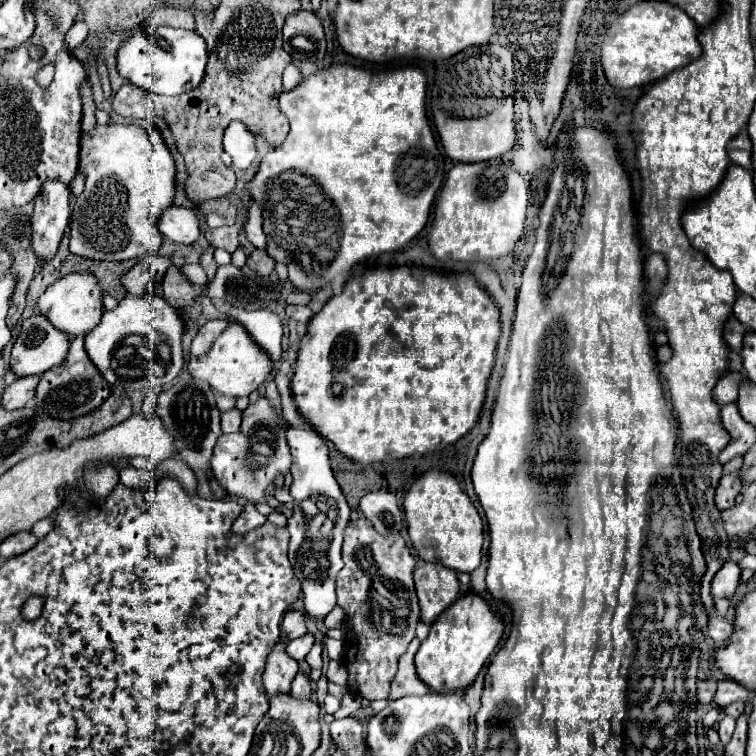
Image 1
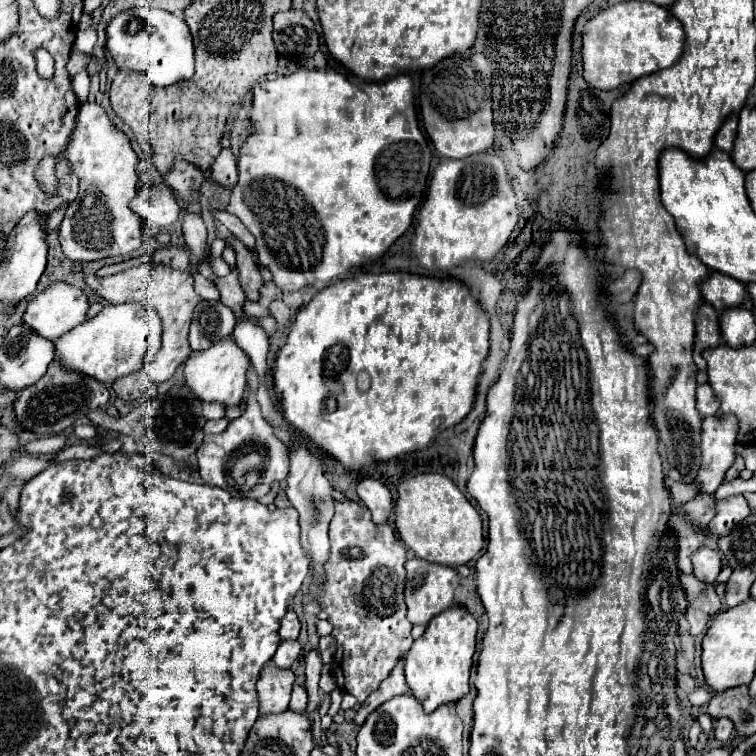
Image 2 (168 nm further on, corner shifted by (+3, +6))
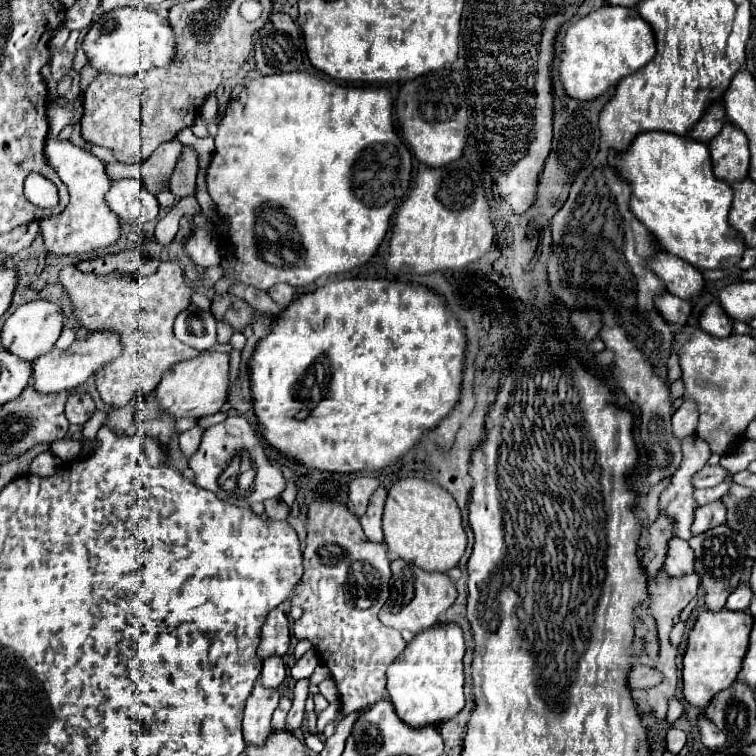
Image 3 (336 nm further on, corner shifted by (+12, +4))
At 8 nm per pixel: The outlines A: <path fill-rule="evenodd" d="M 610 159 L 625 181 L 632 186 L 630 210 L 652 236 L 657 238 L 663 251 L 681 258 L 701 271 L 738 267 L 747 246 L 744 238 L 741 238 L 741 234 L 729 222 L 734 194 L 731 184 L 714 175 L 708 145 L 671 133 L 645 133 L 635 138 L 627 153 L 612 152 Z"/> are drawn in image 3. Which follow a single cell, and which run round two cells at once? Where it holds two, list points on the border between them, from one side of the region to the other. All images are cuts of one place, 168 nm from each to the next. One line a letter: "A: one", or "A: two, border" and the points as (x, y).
A: one

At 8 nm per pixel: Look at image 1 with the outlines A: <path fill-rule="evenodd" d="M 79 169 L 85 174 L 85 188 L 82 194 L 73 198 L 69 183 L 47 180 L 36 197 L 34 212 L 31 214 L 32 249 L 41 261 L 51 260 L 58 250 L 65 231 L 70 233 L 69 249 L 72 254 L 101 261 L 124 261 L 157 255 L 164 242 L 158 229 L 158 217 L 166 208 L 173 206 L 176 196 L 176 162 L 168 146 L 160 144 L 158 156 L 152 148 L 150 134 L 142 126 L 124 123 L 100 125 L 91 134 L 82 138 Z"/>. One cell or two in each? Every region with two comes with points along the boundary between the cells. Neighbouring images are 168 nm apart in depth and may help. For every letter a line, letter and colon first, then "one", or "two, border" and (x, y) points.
A: two, border (74, 198), (72, 200), (68, 229)

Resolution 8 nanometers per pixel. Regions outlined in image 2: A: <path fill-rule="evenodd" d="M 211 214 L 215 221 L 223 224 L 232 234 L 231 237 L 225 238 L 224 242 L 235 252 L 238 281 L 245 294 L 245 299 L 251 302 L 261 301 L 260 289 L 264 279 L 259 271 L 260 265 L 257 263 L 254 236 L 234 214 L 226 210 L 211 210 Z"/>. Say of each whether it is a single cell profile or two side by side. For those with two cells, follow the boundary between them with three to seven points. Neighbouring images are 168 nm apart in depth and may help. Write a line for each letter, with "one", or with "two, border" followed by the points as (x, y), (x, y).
A: two, border (231, 236), (235, 236), (245, 246), (254, 251)

